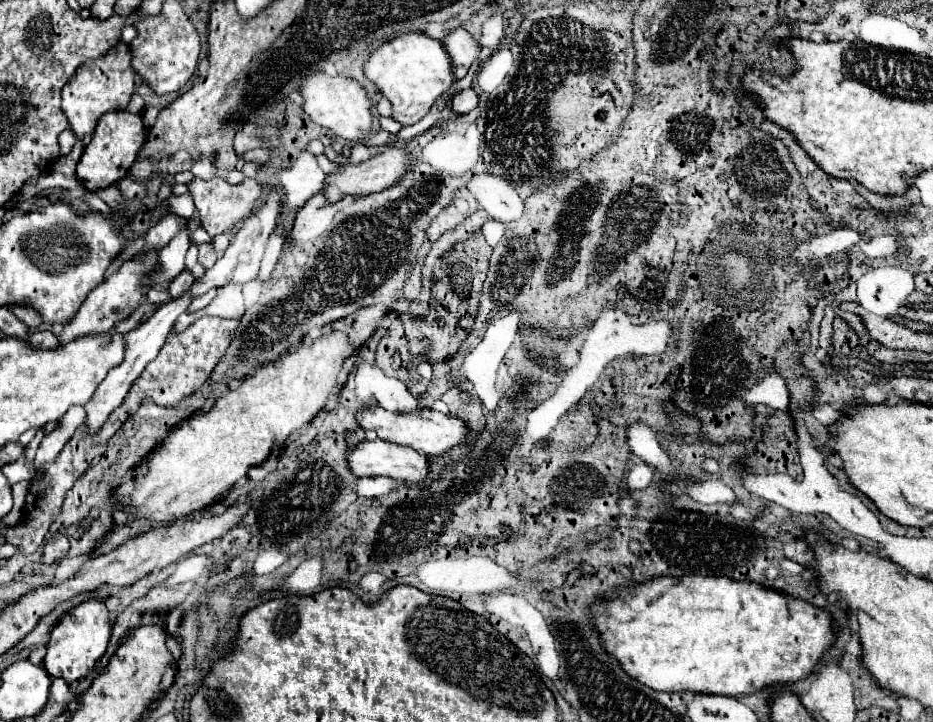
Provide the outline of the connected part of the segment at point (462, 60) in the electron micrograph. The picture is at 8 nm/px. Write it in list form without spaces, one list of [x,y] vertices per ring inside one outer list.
[[[461,27],[453,29],[447,37],[441,39],[441,43],[445,43],[445,51],[449,53],[449,59],[453,61],[453,75],[457,79],[463,79],[469,67],[477,61],[481,47],[477,45],[477,41],[473,41],[471,33],[467,33]]]

